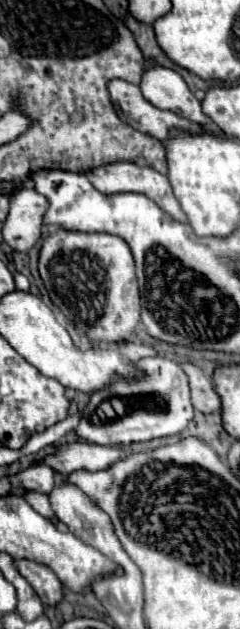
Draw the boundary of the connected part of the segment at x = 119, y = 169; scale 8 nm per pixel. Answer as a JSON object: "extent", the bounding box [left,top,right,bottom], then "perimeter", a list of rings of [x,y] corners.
{"extent":[85,161,187,223],"perimeter":[[[117,161],[117,163],[107,163],[107,165],[101,165],[97,169],[91,169],[89,173],[85,173],[87,179],[91,181],[91,185],[101,191],[101,193],[125,193],[125,191],[133,191],[133,193],[143,193],[147,195],[149,199],[153,199],[165,213],[169,213],[175,221],[181,221],[185,223],[187,217],[177,201],[177,197],[173,195],[173,189],[171,189],[171,183],[165,175],[161,175],[159,171],[155,171],[153,167],[141,167],[141,165],[135,165],[135,163],[129,163],[129,161]]]}

